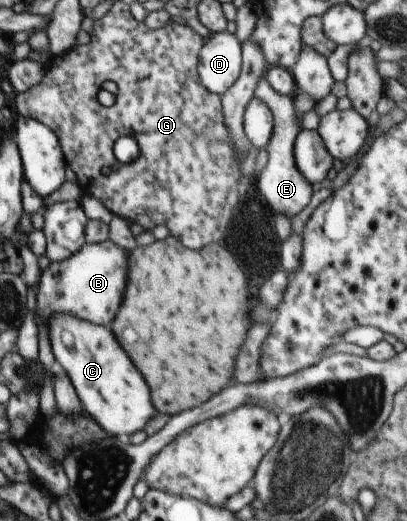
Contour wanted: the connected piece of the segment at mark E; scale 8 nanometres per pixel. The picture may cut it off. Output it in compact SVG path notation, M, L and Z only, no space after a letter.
M265 75L259 79L255 97L262 100L270 109L274 118L274 129L269 144L266 146L268 161L265 168L257 178L257 188L265 196L272 210L283 214L291 219L295 214L299 214L307 204L311 202L314 188L312 184L303 176L296 165L294 159L294 142L301 128L301 123L295 115L294 100L290 95L282 95L273 90L266 81Z

